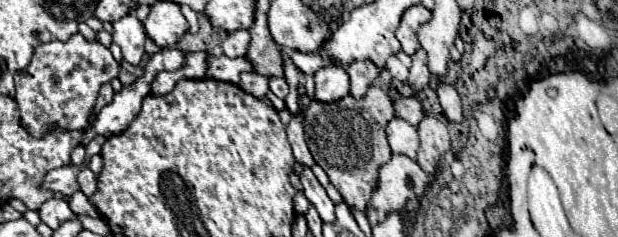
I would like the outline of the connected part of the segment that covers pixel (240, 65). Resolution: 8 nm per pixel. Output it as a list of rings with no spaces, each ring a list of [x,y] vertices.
[[[206,51],[206,55],[208,55],[206,59],[206,77],[208,79],[218,79],[218,81],[238,85],[242,71],[254,71],[250,61],[244,57],[230,59],[226,55],[214,55],[212,51]]]

